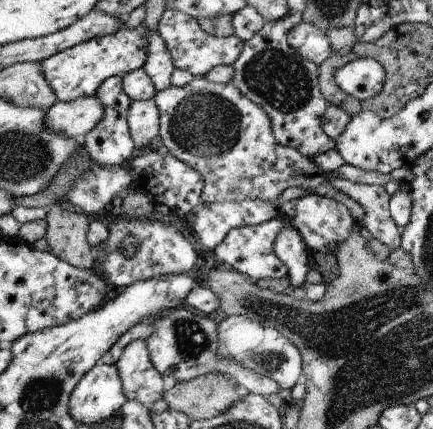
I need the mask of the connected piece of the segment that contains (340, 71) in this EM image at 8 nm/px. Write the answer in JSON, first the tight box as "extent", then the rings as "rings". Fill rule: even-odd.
{"extent":[334,57,383,101],"rings":[[[359,57],[337,68],[334,80],[342,91],[360,101],[375,98],[383,90],[383,64],[373,57]]]}

